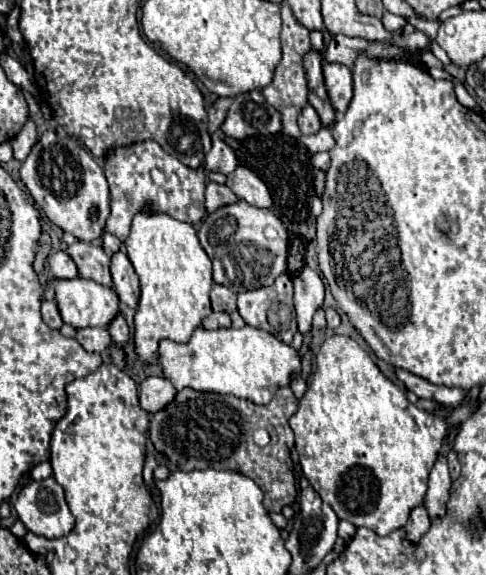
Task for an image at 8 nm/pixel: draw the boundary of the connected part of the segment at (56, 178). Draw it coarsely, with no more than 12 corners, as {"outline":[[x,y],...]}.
{"outline":[[44,132],[20,180],[82,242],[110,214],[104,170],[74,138]]}

